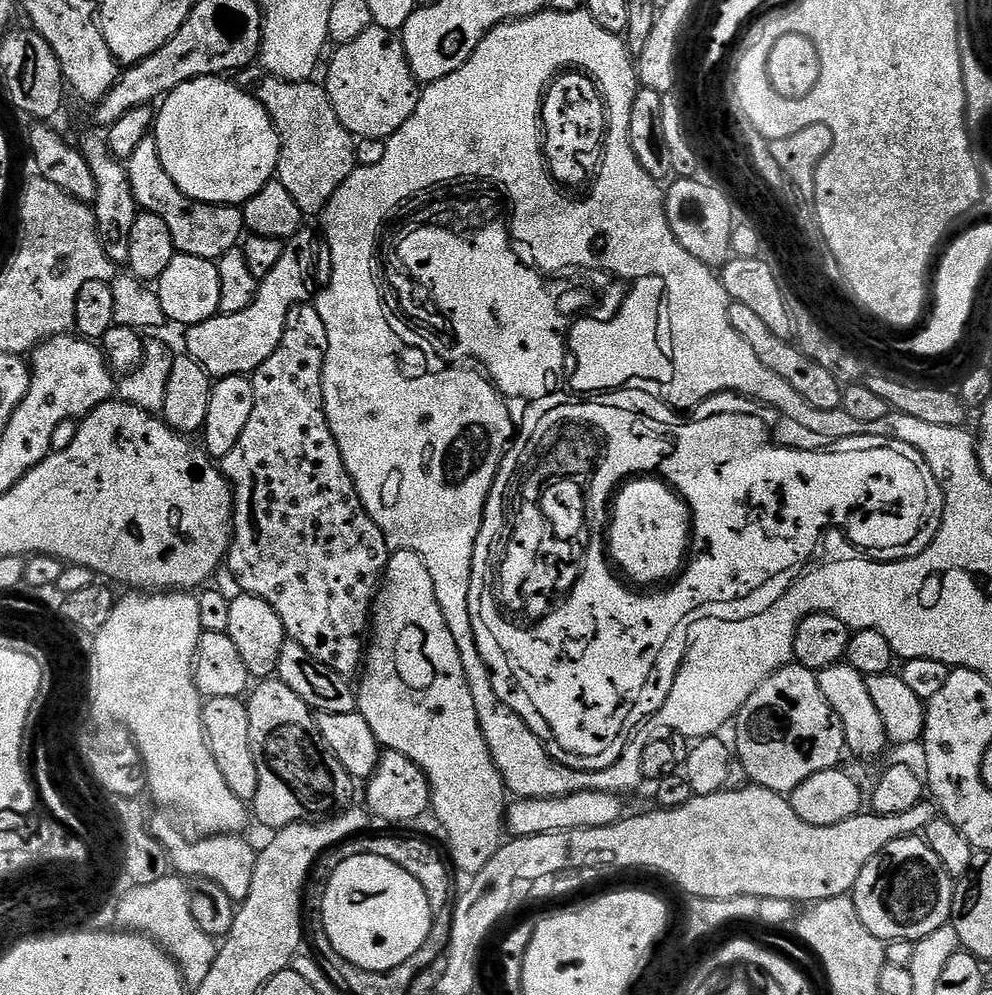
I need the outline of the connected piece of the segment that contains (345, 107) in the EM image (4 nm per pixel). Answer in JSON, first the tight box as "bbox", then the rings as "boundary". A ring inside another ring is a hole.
{"bbox":[326,26,422,141],"boundary":[[[373,26],[335,51],[328,64],[326,87],[336,116],[353,137],[387,141],[414,114],[422,91],[408,65],[403,43],[386,29]]]}

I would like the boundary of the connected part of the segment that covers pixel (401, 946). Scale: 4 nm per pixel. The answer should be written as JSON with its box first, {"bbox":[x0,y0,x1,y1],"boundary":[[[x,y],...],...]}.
{"bbox":[318,854,434,972],"boundary":[[[349,854],[343,857],[338,870],[327,877],[323,889],[324,901],[318,916],[326,926],[326,934],[340,957],[362,970],[389,972],[394,970],[394,966],[402,966],[402,962],[406,962],[406,958],[410,958],[410,954],[414,954],[421,948],[422,942],[426,942],[432,929],[434,909],[426,898],[426,890],[422,890],[418,881],[410,878],[402,866],[381,856]]]}

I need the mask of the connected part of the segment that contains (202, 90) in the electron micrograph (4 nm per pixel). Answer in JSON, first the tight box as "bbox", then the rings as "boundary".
{"bbox":[154,76,280,206],"boundary":[[[203,76],[202,78],[194,78],[190,82],[182,82],[182,86],[178,86],[168,93],[163,97],[156,113],[154,139],[166,174],[170,174],[170,178],[174,178],[174,186],[178,186],[178,190],[182,190],[182,194],[186,194],[190,199],[203,204],[243,206],[250,198],[254,198],[254,194],[258,194],[258,190],[262,190],[262,186],[266,186],[269,180],[276,176],[276,167],[280,157],[280,136],[276,133],[276,125],[272,117],[268,115],[268,111],[260,104],[255,95],[251,91],[243,92],[238,85],[231,84],[228,80],[231,79],[224,76]]]}

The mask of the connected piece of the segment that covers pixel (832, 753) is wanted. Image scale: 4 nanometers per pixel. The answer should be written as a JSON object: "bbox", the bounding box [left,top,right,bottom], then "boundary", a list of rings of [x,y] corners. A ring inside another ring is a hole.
{"bbox":[734,662,846,794],"boundary":[[[795,662],[777,670],[750,694],[734,721],[735,728],[734,752],[746,766],[749,781],[781,794],[791,794],[810,774],[837,767],[846,756],[842,718],[826,702],[816,673]]]}

